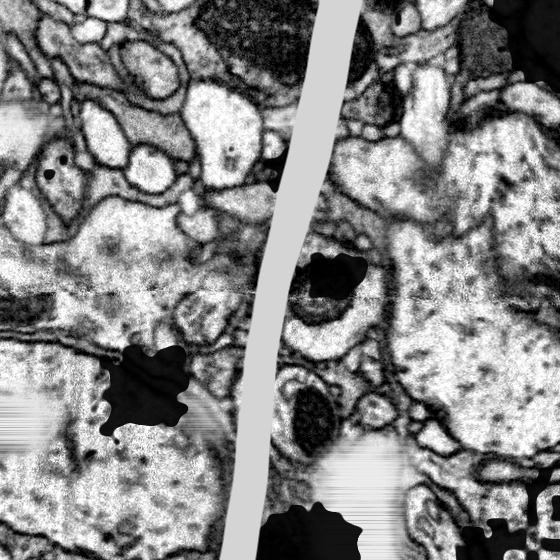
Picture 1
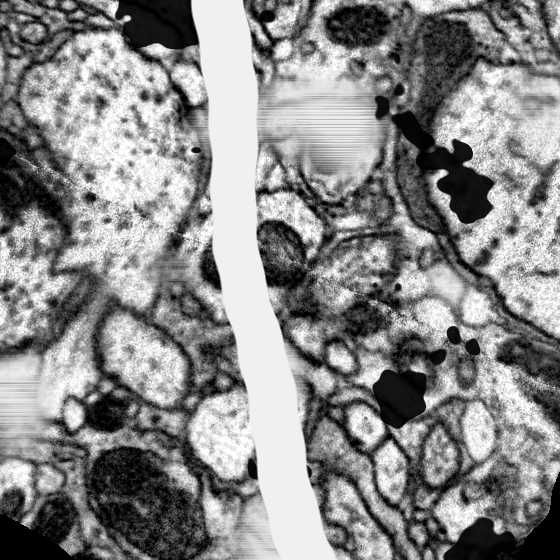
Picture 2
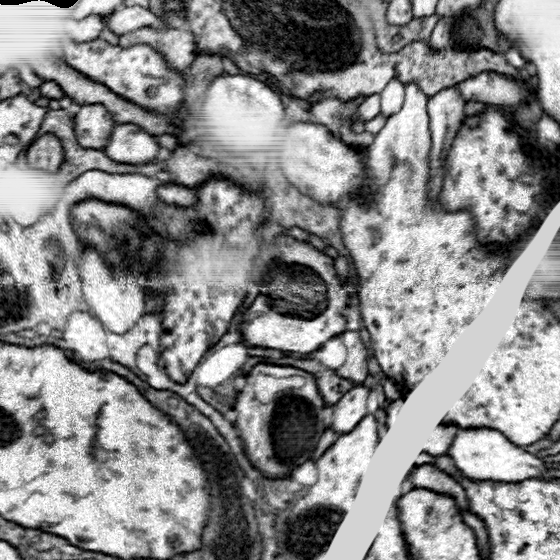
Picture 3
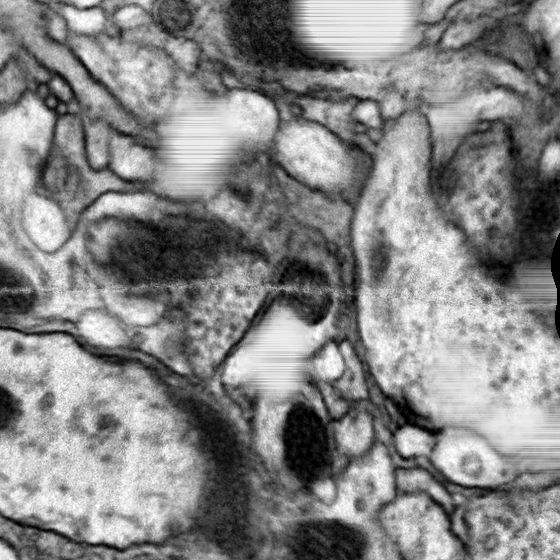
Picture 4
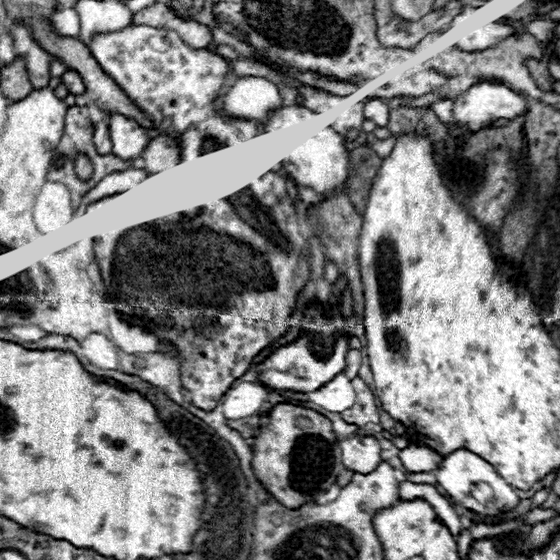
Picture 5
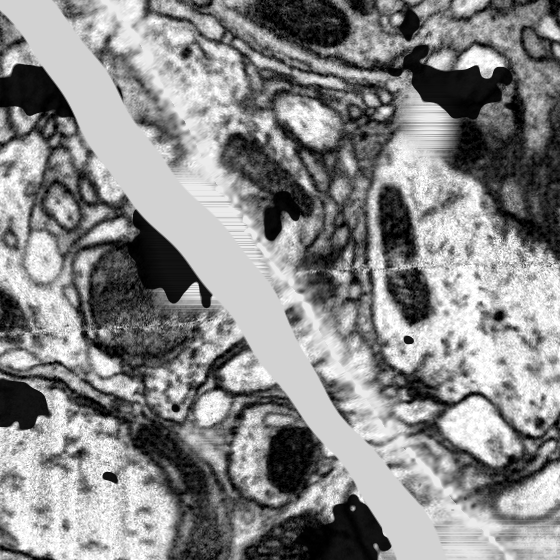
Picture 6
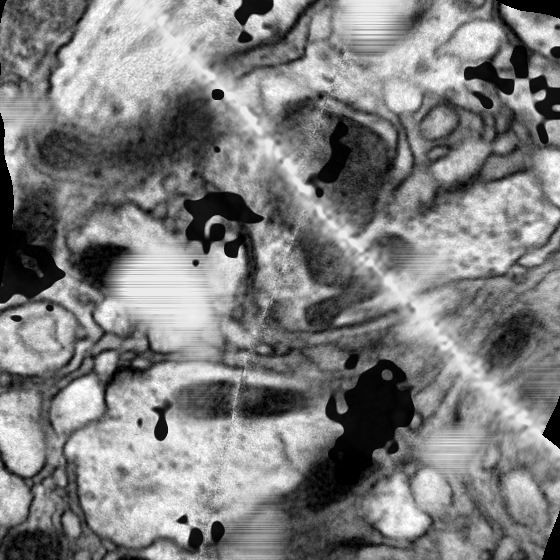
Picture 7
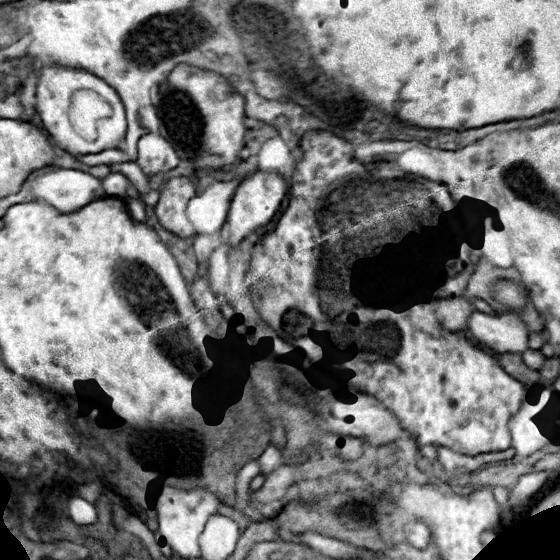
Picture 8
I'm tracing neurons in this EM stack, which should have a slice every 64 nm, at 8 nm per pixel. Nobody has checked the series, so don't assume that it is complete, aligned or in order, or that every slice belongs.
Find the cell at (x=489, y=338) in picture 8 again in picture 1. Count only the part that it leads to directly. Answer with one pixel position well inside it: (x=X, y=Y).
(x=149, y=170)

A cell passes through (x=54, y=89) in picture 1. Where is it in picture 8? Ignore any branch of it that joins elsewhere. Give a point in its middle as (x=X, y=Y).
(x=534, y=358)

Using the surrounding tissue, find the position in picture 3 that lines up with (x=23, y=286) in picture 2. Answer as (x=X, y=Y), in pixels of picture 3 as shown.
(x=486, y=184)

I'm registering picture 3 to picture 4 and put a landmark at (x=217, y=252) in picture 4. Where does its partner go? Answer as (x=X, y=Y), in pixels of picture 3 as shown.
(x=200, y=245)

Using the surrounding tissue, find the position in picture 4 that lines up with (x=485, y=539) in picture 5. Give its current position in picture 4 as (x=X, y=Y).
(x=477, y=510)

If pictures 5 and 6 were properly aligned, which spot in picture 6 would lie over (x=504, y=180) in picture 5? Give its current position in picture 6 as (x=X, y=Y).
(x=500, y=145)

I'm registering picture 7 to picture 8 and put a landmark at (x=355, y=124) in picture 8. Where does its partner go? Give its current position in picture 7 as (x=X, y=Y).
(x=212, y=111)

